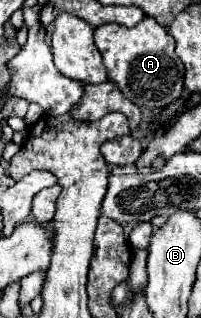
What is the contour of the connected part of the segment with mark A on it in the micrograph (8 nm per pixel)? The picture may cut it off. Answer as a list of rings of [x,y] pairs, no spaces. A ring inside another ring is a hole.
[[[145,17],[139,25],[127,29],[107,23],[95,29],[95,45],[103,55],[109,79],[119,87],[123,97],[141,109],[163,111],[183,95],[183,63],[175,53],[175,41],[153,17]]]

